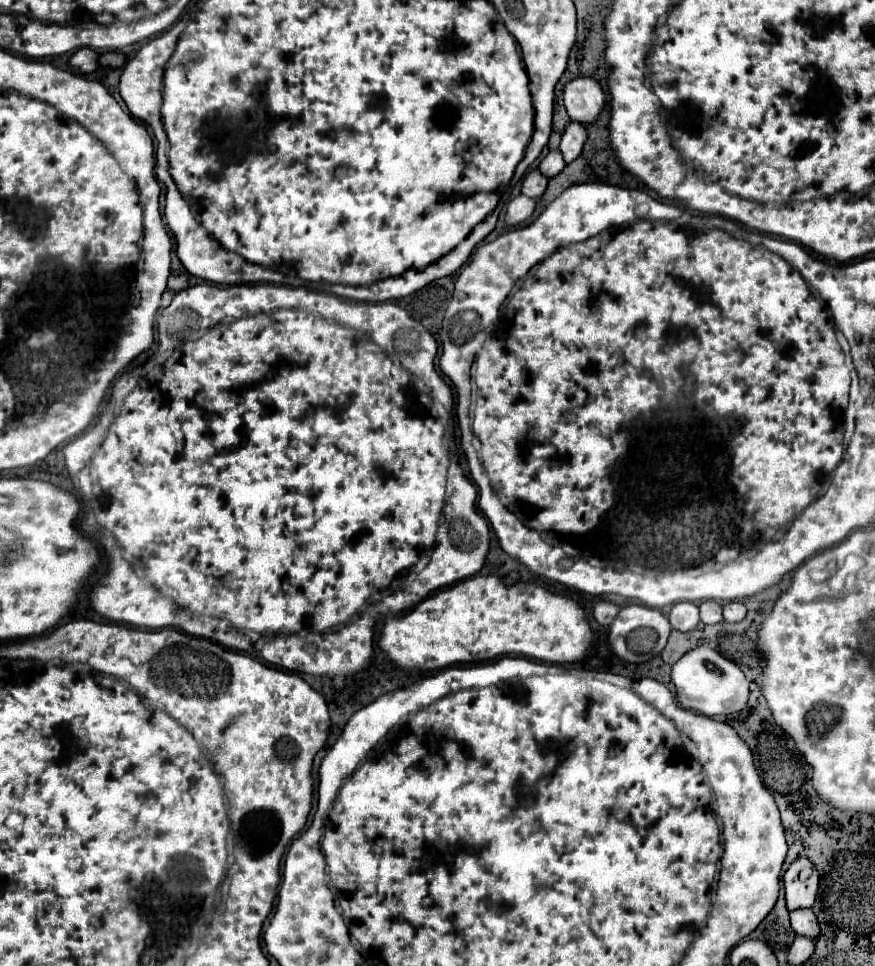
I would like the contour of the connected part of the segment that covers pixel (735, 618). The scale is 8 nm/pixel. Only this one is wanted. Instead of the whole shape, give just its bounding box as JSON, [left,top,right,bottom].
[724,601,746,623]

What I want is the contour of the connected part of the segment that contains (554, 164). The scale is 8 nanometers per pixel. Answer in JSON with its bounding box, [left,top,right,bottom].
[538,151,566,179]

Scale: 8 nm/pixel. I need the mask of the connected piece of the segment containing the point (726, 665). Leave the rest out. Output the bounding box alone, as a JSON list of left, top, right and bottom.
[672,645,750,717]

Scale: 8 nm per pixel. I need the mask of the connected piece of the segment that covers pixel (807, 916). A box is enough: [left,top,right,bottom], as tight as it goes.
[790,909,820,939]

